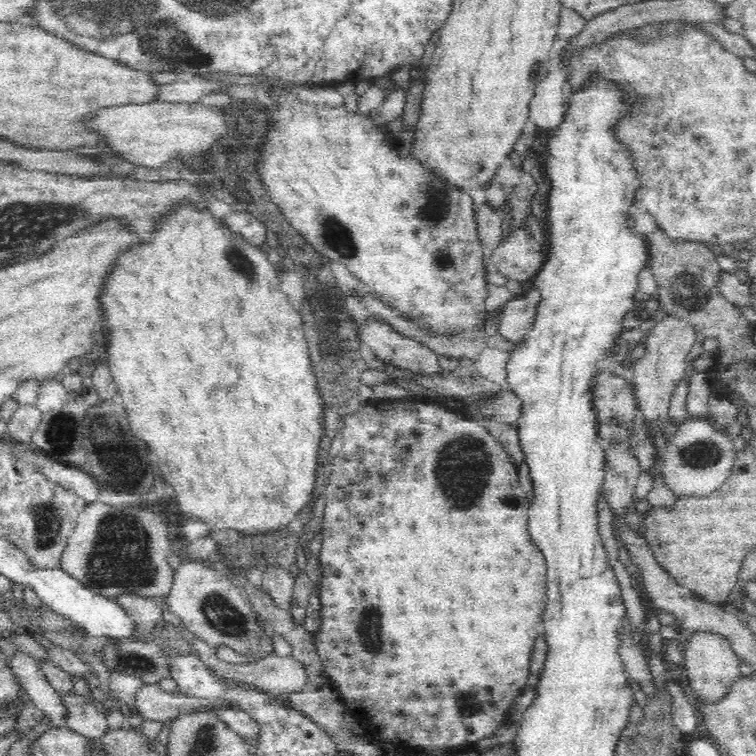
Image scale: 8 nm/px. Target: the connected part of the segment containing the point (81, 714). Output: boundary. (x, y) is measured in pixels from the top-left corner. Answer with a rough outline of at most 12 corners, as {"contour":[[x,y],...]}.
{"contour":[[89,704],[68,707],[68,726],[91,740],[106,736],[106,715]]}

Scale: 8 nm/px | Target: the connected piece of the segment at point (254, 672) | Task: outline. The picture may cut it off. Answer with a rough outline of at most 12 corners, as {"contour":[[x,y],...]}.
{"contour":[[158,601],[166,622],[199,646],[217,680],[262,694],[304,691],[307,672],[293,655],[242,664],[218,658],[215,647],[185,630]]}

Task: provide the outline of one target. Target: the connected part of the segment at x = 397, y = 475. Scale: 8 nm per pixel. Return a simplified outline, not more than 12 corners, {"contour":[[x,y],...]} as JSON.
{"contour":[[363,403],[313,645],[372,736],[474,748],[547,605],[504,447]]}

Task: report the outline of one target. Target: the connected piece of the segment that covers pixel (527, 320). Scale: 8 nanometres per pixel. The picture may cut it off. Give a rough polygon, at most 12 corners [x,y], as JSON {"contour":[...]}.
{"contour":[[515,297],[492,330],[518,344],[534,328],[538,302]]}

